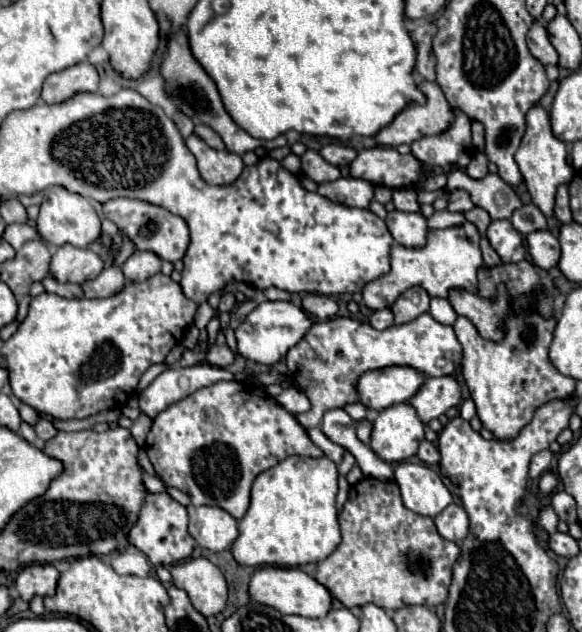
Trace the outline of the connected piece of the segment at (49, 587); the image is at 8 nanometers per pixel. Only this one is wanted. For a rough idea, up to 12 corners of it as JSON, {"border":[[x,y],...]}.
{"border":[[50,563],[18,573],[16,589],[26,603],[54,595],[60,573]]}

